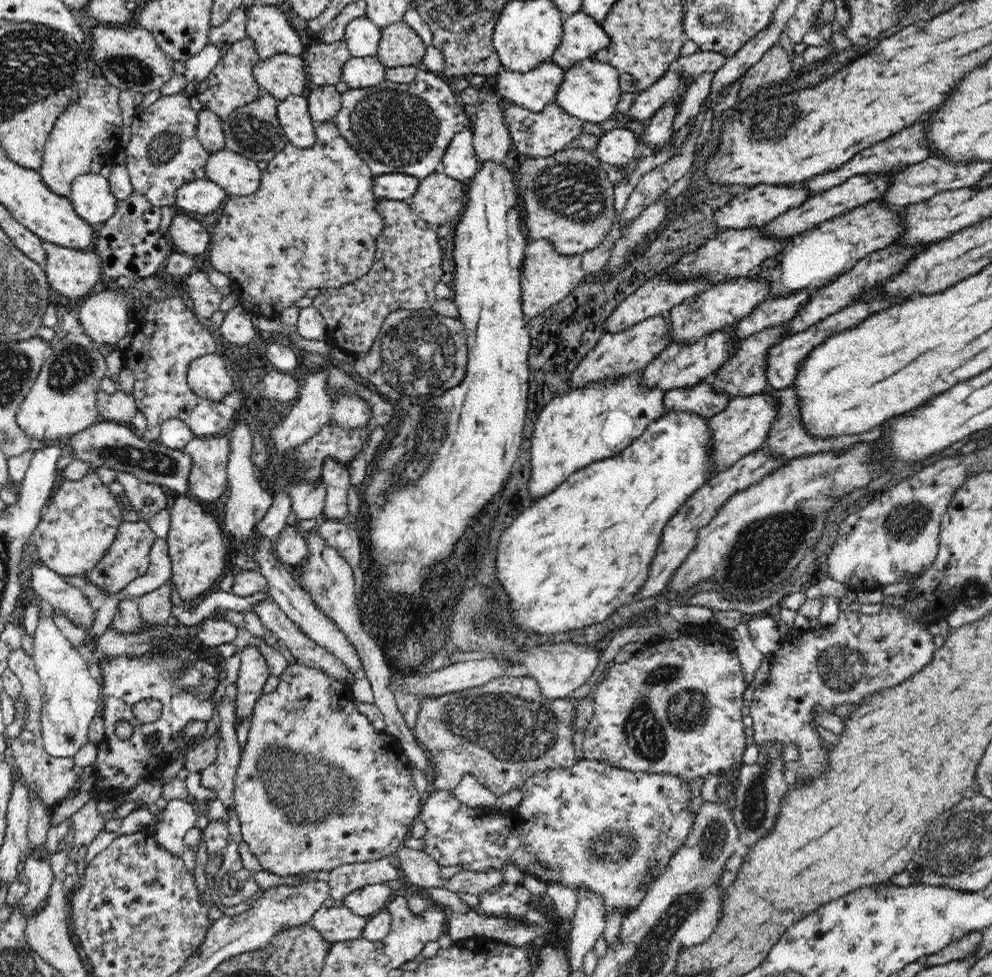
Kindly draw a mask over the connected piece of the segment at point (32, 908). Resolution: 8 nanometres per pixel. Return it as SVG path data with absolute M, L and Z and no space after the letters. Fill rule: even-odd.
M28 857L24 872L29 880L28 892L19 902L23 912L34 914L47 898L55 874L48 859Z

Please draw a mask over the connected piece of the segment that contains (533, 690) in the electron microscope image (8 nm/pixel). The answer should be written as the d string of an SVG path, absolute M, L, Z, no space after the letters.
M520 673L518 676L512 678L498 678L492 680L484 686L478 688L468 688L467 690L460 690L459 692L452 692L443 696L427 697L423 699L416 714L416 724L412 729L416 741L424 747L427 752L426 757L430 759L430 765L433 768L432 786L436 789L455 789L461 783L462 778L466 775L472 775L476 780L493 792L497 797L510 792L512 788L522 789L526 778L530 778L536 771L542 771L552 768L570 768L578 762L574 754L574 734L576 732L573 722L575 721L575 712L577 711L577 703L570 698L564 699L548 699L542 695L540 687L534 678L527 674Z

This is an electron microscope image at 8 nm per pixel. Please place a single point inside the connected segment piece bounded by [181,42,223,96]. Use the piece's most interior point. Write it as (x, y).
(198, 68)

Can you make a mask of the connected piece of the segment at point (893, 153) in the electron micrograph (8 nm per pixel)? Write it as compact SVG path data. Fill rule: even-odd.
M919 121L914 123L913 126L904 128L901 132L886 138L886 140L873 144L870 148L865 148L862 152L854 155L846 164L840 166L840 168L813 176L811 179L800 183L799 186L804 187L808 191L809 196L818 195L846 182L853 176L885 175L886 173L901 171L908 165L926 160L930 157L930 154L932 154L932 151L930 151L925 138L925 126Z

